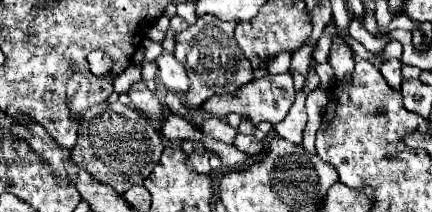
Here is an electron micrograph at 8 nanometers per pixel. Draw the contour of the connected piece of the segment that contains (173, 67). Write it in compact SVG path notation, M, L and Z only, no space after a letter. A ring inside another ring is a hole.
M162 53L160 59L158 59L158 71L160 71L160 79L162 83L174 91L174 93L188 93L188 75L186 75L186 69L184 65L180 65L180 61L176 61L174 53Z

